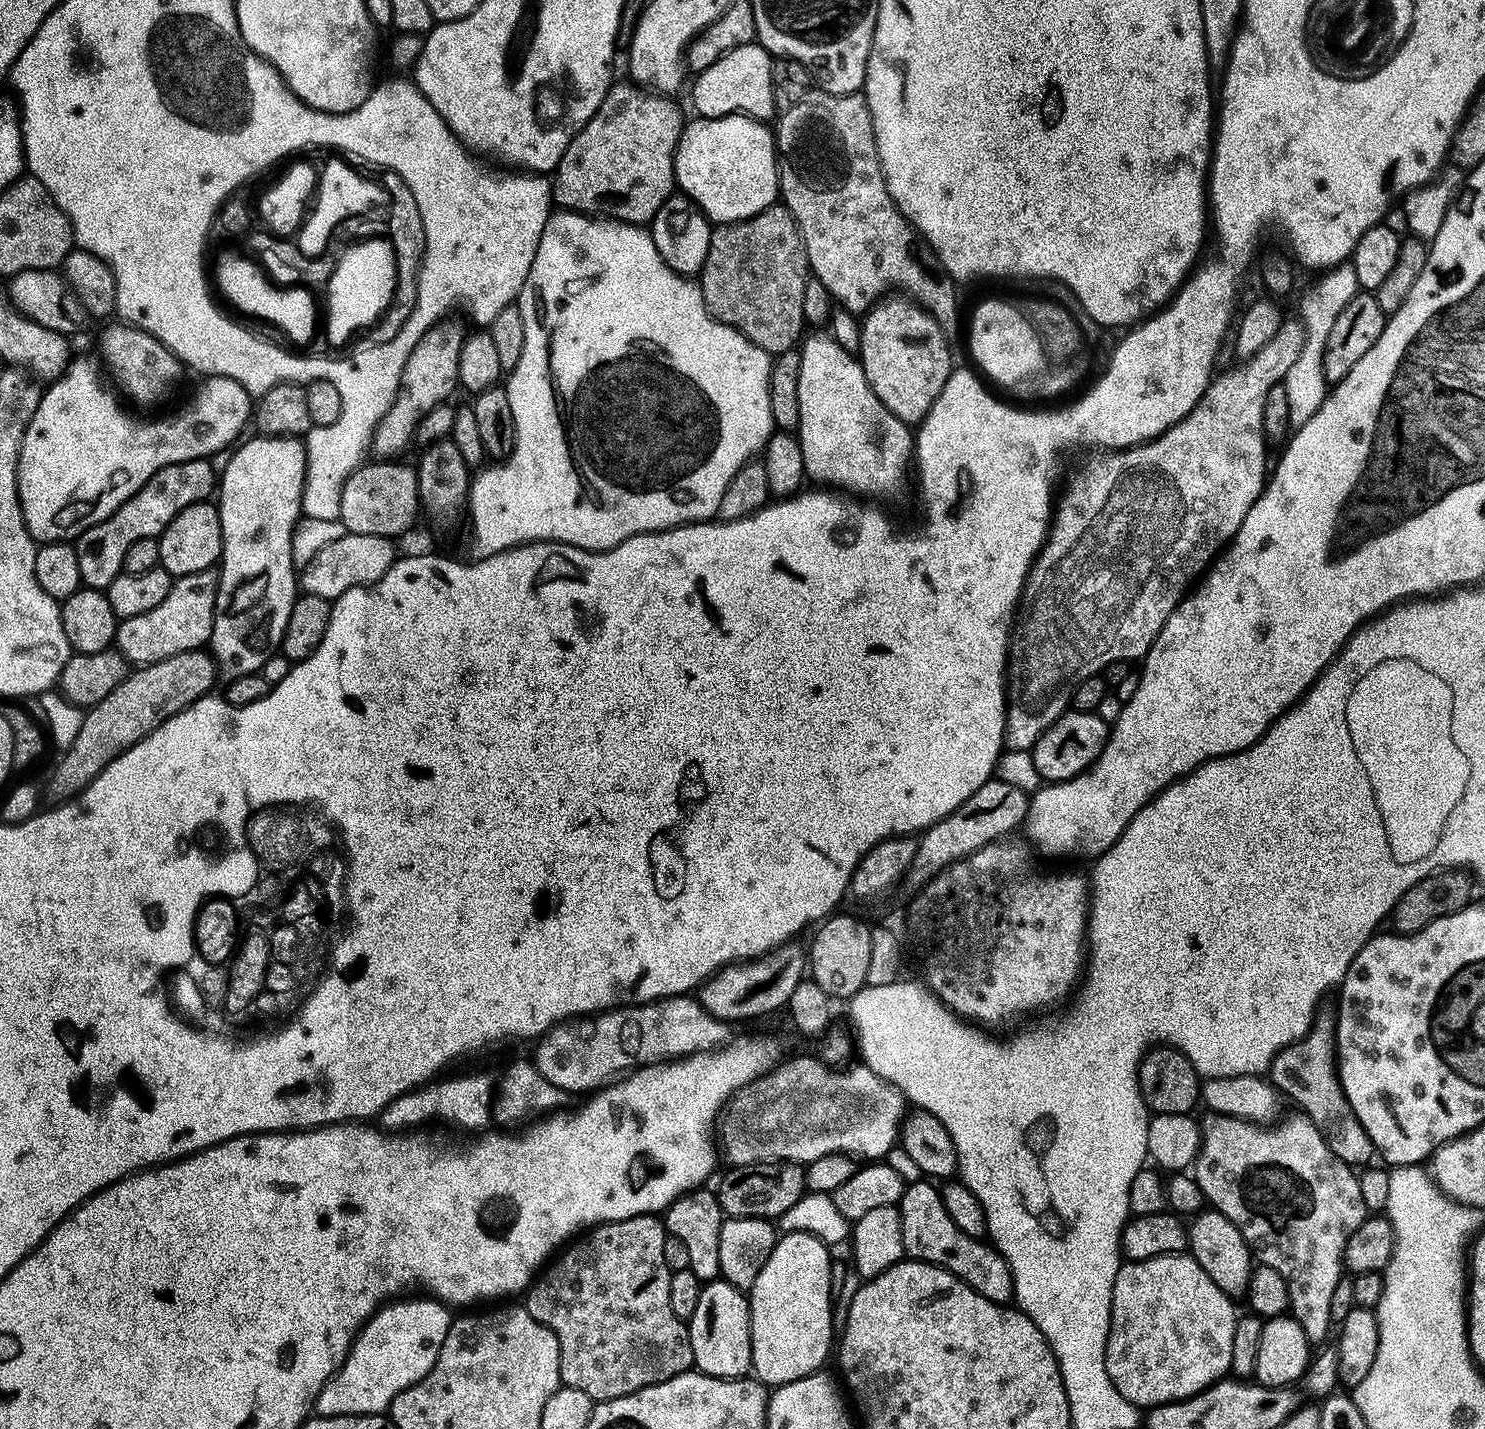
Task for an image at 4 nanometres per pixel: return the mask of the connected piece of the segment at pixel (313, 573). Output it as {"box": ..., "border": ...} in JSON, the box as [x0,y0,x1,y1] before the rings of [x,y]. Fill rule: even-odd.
{"box":[298,533,398,602],"border":[[[347,533],[342,538],[322,546],[310,562],[302,565],[302,571],[298,576],[298,584],[309,596],[326,598],[329,602],[337,600],[346,590],[351,588],[363,588],[369,584],[377,584],[390,570],[390,566],[398,559],[398,551],[391,539],[386,536],[374,534]]]}

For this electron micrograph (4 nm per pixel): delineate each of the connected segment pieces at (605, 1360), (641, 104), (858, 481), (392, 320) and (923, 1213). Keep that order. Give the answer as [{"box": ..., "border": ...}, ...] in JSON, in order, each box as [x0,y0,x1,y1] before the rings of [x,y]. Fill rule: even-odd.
[{"box":[526,1214,693,1402],"border":[[[652,1214],[631,1216],[625,1220],[597,1224],[584,1235],[568,1246],[573,1248],[565,1247],[535,1277],[526,1292],[529,1314],[558,1338],[561,1385],[582,1390],[582,1394],[599,1402],[634,1394],[646,1386],[666,1382],[689,1371],[693,1363],[688,1326],[678,1318],[678,1314],[674,1314],[670,1306],[670,1278],[673,1271],[668,1268],[663,1253],[666,1235],[663,1223]]]},{"box":[550,82,686,226],"border":[[[616,82],[609,87],[606,98],[602,98],[602,102],[598,106],[598,110],[590,118],[590,122],[586,122],[586,126],[582,126],[582,130],[566,146],[566,150],[562,154],[558,166],[550,176],[552,199],[561,209],[570,212],[583,212],[585,214],[591,214],[596,218],[621,220],[623,224],[648,226],[651,225],[654,214],[658,214],[662,202],[666,202],[666,198],[674,195],[674,189],[677,187],[678,175],[676,176],[676,168],[678,169],[678,149],[681,139],[686,132],[686,116],[680,113],[679,106],[672,101],[675,99],[669,98],[664,94],[657,94],[651,90],[645,90],[635,83],[627,83],[619,84],[619,82]]]},{"box":[798,335,900,498],"border":[[[809,335],[799,349],[798,439],[807,479],[817,480],[820,486],[843,490],[856,498],[880,498],[876,480],[872,480],[872,464],[876,462],[872,436],[884,436],[884,432],[890,436],[892,424],[900,419],[882,406],[870,382],[866,382],[859,359],[842,350],[831,335],[823,335]]]},{"box":[367,171,426,345],"border":[[[385,171],[383,173],[382,185],[388,195],[386,213],[388,212],[387,240],[392,243],[392,253],[396,263],[396,285],[392,300],[384,315],[371,325],[367,333],[369,345],[390,342],[398,330],[402,330],[406,318],[410,318],[410,310],[414,310],[414,302],[418,300],[418,282],[420,281],[420,265],[424,263],[424,248],[426,246],[426,226],[422,222],[422,210],[418,210],[418,202],[406,186],[406,182],[397,172]],[[372,332],[372,333],[371,333]]]},{"box":[898,1179,1014,1305],"border":[[[916,1179],[920,1180],[914,1181],[913,1184],[911,1181],[905,1187],[898,1205],[905,1253],[911,1259],[937,1264],[947,1272],[952,1272],[978,1294],[990,1298],[990,1302],[1007,1305],[1014,1296],[1014,1282],[1004,1256],[996,1251],[991,1243],[958,1230],[958,1226],[954,1226],[954,1218],[946,1214],[946,1206],[942,1206],[940,1188],[927,1179]]]}]

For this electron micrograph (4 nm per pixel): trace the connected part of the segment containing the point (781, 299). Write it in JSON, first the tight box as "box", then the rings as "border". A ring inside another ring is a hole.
{"box":[698,202,809,354],"border":[[[777,202],[750,218],[739,220],[737,224],[719,225],[718,235],[710,238],[698,283],[703,304],[714,319],[720,324],[737,328],[747,340],[754,342],[754,346],[766,346],[769,354],[779,354],[793,351],[805,335],[802,298],[806,295],[806,282],[809,278],[804,236],[792,211],[785,208],[783,203]]]}

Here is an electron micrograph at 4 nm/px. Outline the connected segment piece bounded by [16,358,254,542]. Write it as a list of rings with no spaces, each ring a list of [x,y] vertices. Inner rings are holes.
[[[73,359],[64,375],[51,381],[41,395],[38,410],[24,432],[20,462],[16,465],[20,509],[33,540],[75,541],[90,526],[114,514],[114,510],[129,500],[151,476],[158,474],[158,470],[178,462],[212,458],[227,444],[235,445],[240,432],[249,427],[253,419],[253,397],[234,378],[210,376],[203,382],[205,384],[189,398],[188,404],[182,405],[173,416],[165,420],[132,420],[119,398],[108,392],[107,386],[100,381],[95,362]]]

